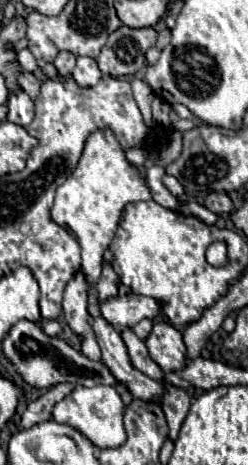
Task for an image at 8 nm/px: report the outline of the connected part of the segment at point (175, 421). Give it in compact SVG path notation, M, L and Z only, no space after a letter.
M167 385L167 393L163 395L163 411L167 417L169 439L173 441L177 439L181 423L189 411L189 405L191 405L191 397L183 389Z

